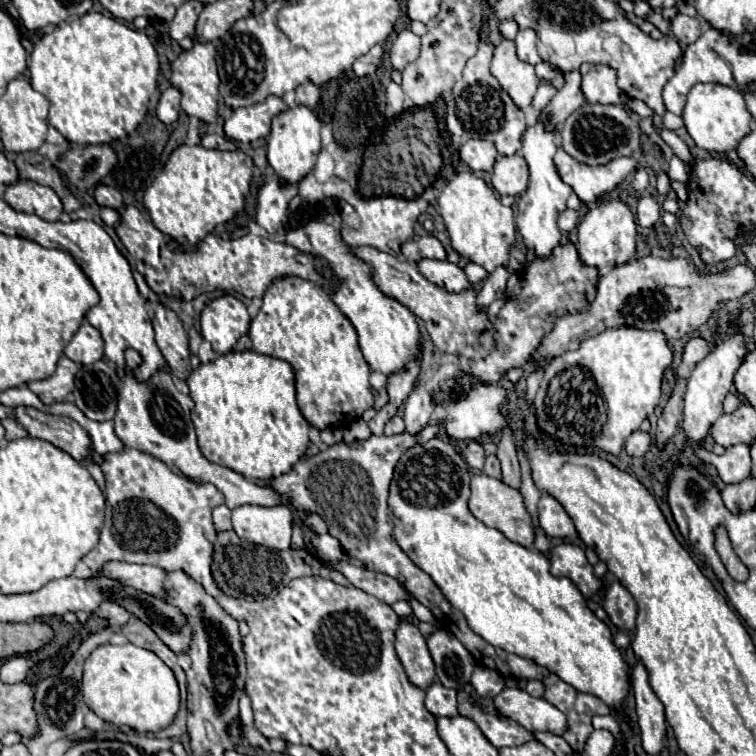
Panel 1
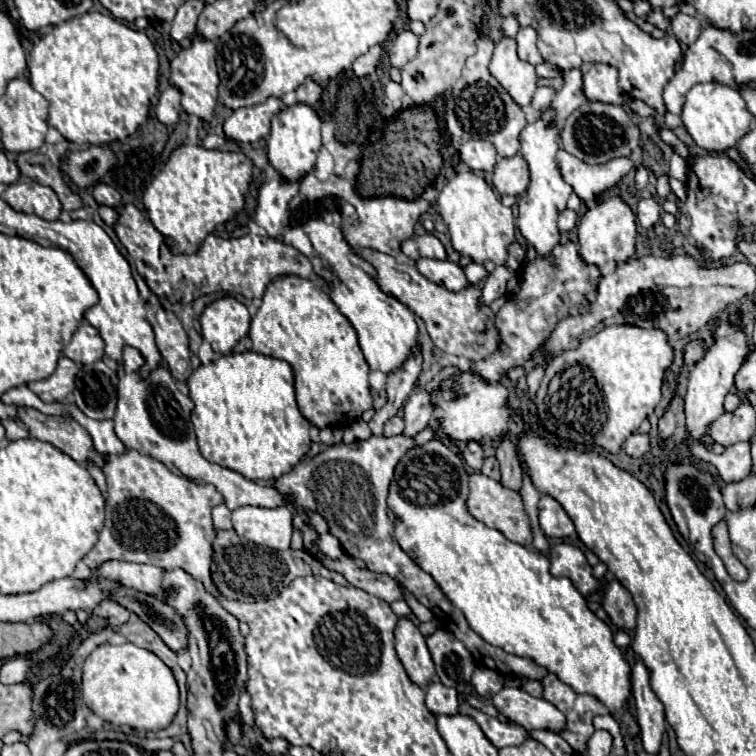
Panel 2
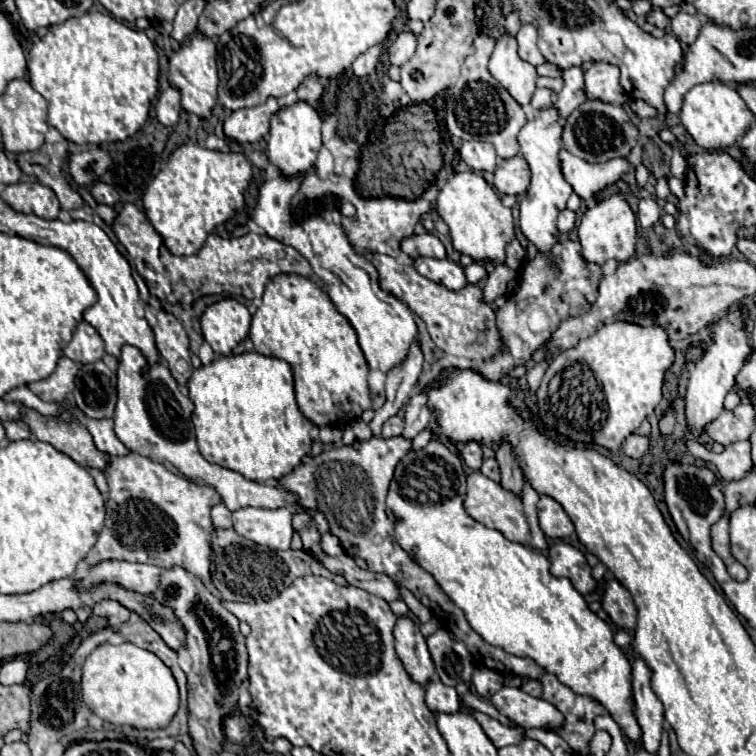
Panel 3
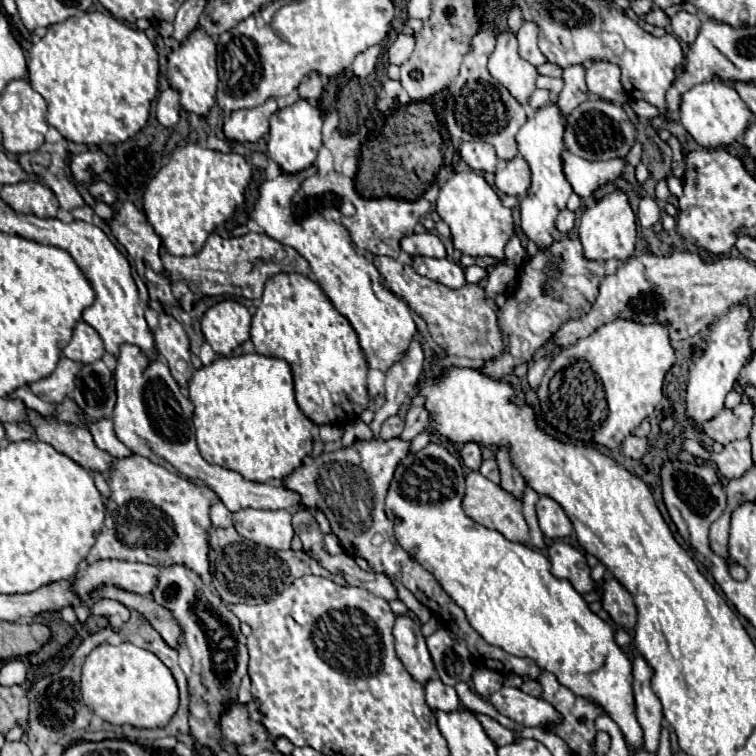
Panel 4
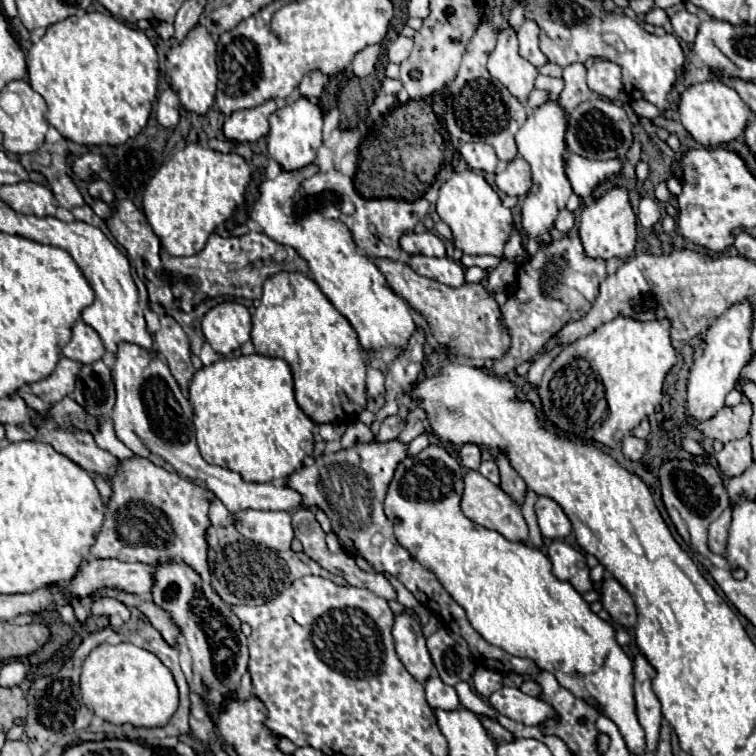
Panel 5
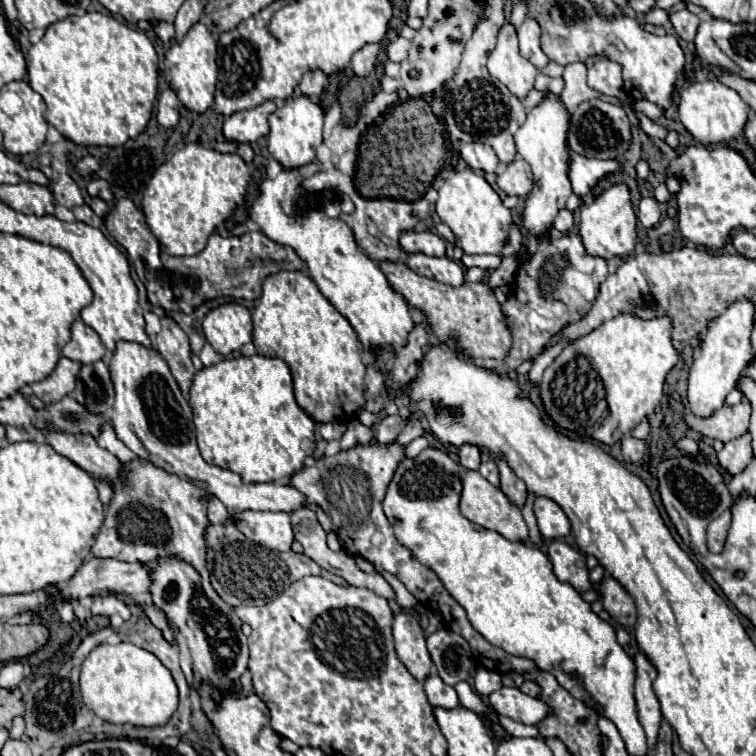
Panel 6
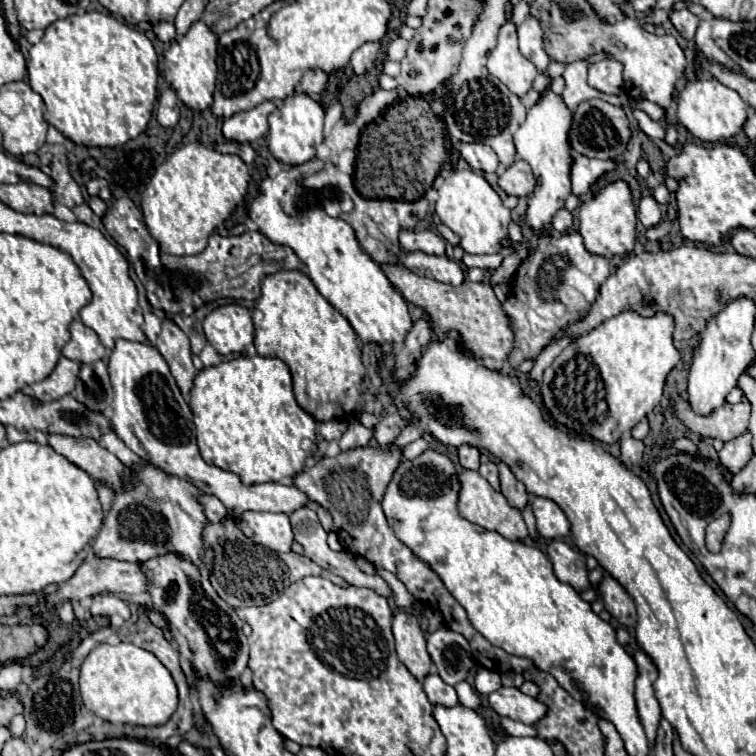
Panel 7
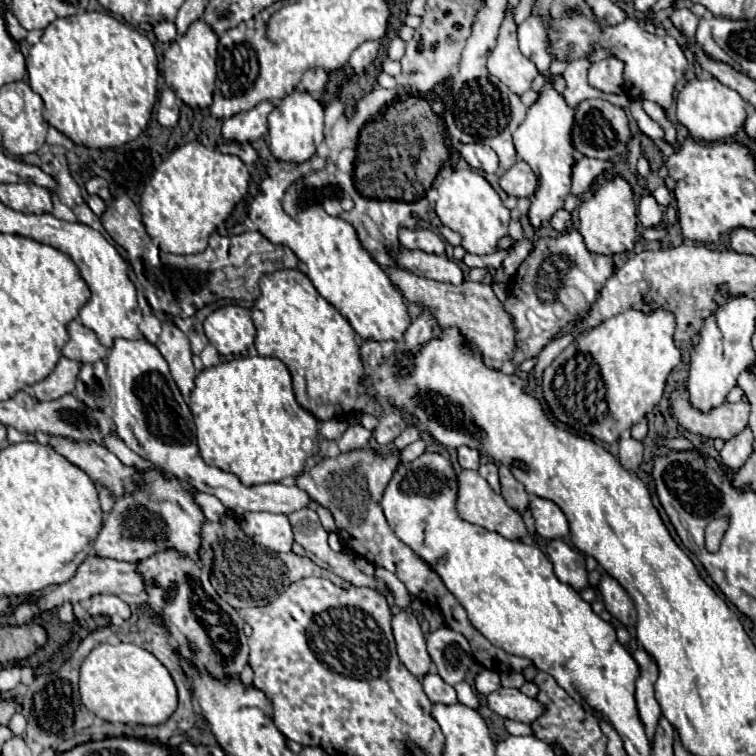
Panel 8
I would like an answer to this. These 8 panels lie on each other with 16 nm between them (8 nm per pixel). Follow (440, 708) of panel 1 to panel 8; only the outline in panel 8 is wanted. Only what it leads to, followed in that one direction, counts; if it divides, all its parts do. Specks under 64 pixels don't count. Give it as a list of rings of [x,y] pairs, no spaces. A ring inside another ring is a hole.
[[[430,672],[422,678],[422,686],[432,704],[456,704],[458,702],[456,690],[434,672]]]

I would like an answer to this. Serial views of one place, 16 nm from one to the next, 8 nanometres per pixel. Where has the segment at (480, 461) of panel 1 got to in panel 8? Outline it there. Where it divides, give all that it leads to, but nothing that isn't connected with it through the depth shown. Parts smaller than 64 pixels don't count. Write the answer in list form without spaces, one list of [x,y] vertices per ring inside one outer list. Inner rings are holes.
[[[460,446],[460,448],[458,448],[458,462],[460,462],[462,468],[478,470],[478,466],[480,466],[480,454],[478,454],[474,448]]]

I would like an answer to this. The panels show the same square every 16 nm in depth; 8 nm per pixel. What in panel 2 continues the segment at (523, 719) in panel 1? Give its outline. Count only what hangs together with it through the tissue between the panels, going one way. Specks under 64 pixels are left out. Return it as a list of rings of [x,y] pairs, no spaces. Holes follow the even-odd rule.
[[[504,688],[492,698],[496,710],[526,730],[548,730],[562,734],[566,716],[544,698],[528,696],[522,688]]]

